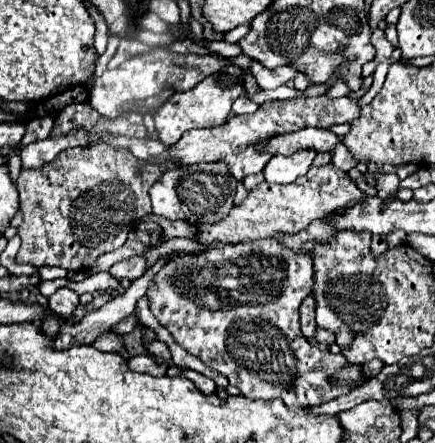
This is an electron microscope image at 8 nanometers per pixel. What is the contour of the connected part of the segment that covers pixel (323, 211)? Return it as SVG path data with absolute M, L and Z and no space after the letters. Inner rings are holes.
M330 164L322 168L312 166L312 170L308 170L306 176L300 176L296 182L288 186L268 186L266 182L262 182L248 194L248 198L240 206L234 206L226 218L222 218L216 224L200 224L198 242L236 244L258 238L272 238L272 234L276 232L298 234L306 230L316 218L324 218L334 210L344 208L360 198L364 198L364 192L354 184L354 180L346 172L342 170L330 172Z

